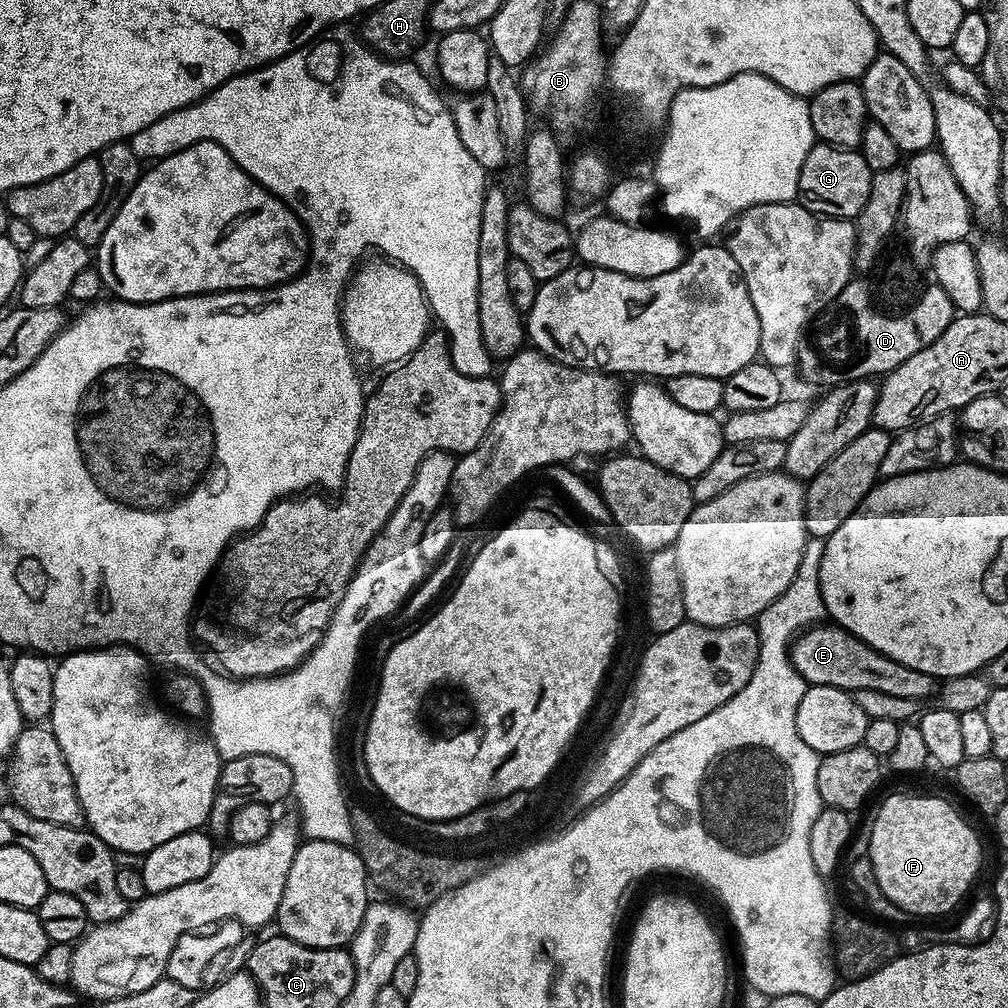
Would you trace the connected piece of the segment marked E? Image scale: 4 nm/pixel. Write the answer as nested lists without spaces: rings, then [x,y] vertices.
[[[821,622],[805,628],[792,641],[790,651],[794,666],[808,686],[834,686],[853,694],[858,690],[882,690],[882,694],[895,694],[898,698],[910,698],[917,702],[923,702],[938,688],[937,677],[922,674],[922,670],[910,670],[910,666],[902,666],[902,662],[886,658],[886,654],[874,650],[835,622]]]

